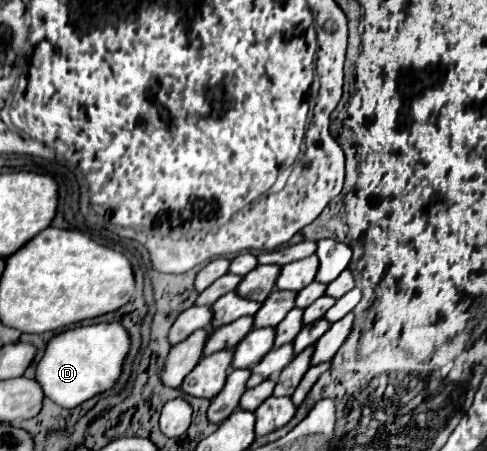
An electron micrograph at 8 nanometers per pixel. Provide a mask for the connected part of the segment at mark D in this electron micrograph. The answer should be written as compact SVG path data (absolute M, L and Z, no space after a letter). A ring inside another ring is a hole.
M98 323L68 329L48 343L42 361L36 367L36 381L60 407L78 407L84 401L116 387L124 359L130 351L130 333L120 323Z

